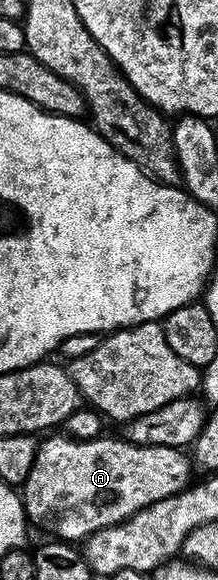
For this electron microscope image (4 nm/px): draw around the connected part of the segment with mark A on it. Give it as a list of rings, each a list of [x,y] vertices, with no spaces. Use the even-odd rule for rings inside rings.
[[[47,434],[38,441],[33,470],[29,470],[29,478],[25,478],[21,486],[23,509],[34,527],[36,524],[52,532],[55,535],[52,537],[63,542],[83,542],[97,530],[122,524],[145,506],[153,506],[153,502],[161,502],[161,498],[175,496],[192,483],[193,460],[184,449],[141,446],[122,438],[114,440],[107,435],[100,434],[93,440],[74,440],[66,434]]]

